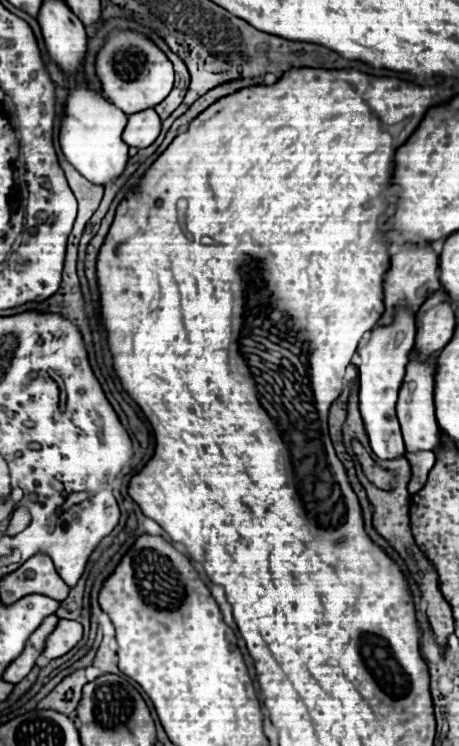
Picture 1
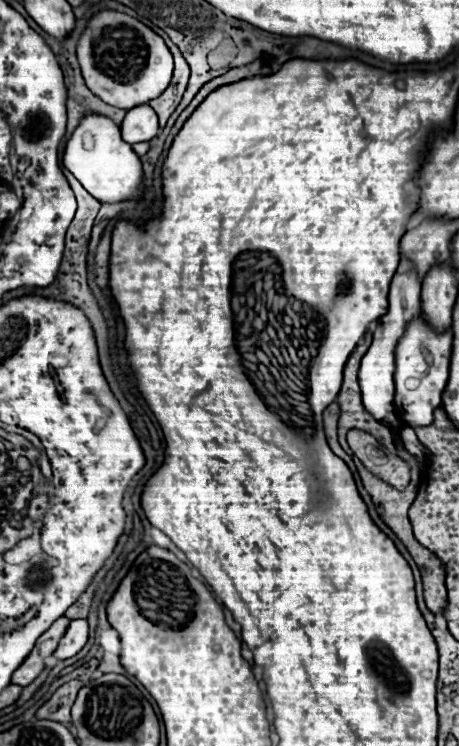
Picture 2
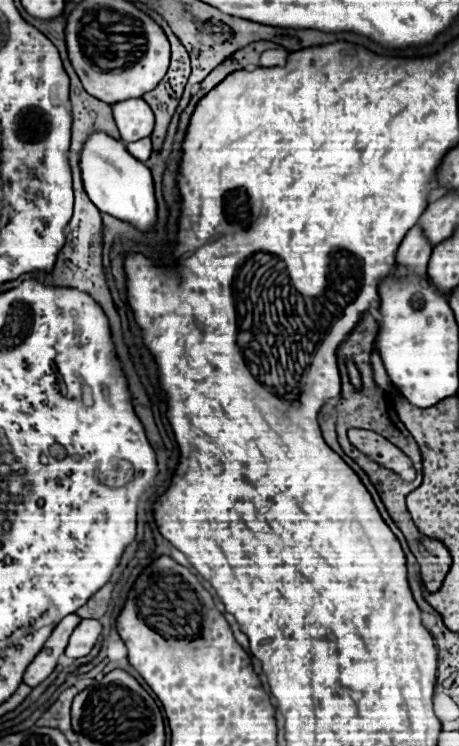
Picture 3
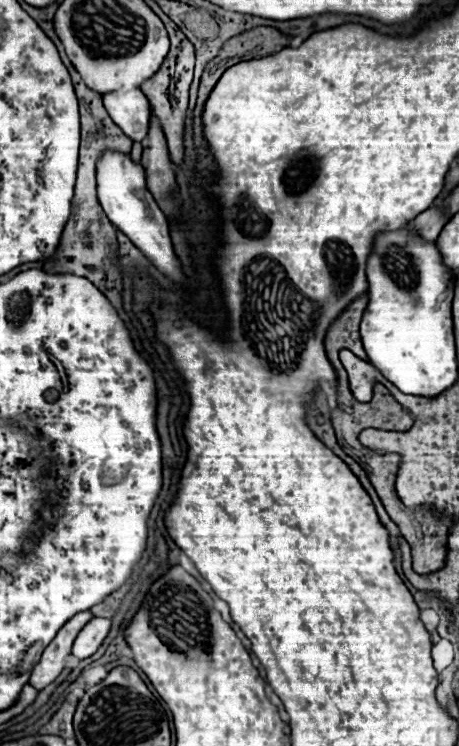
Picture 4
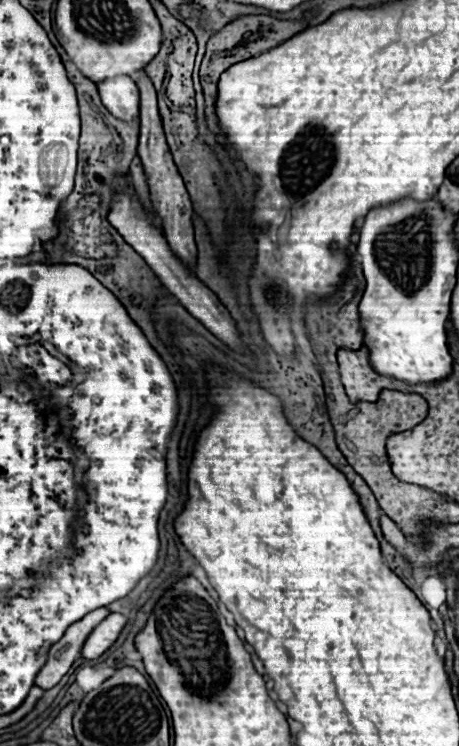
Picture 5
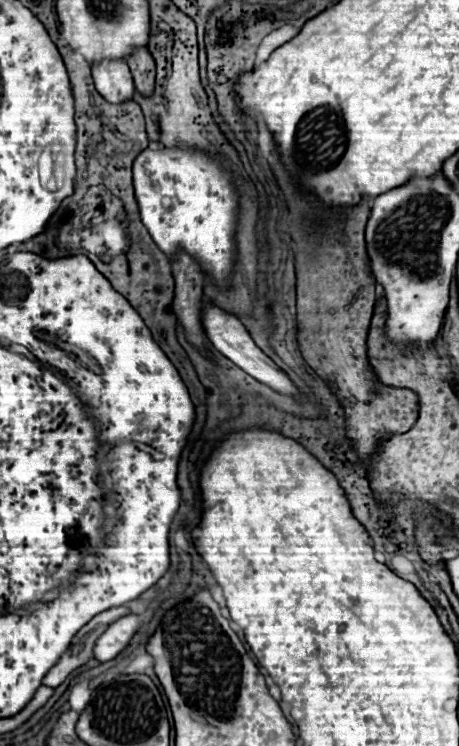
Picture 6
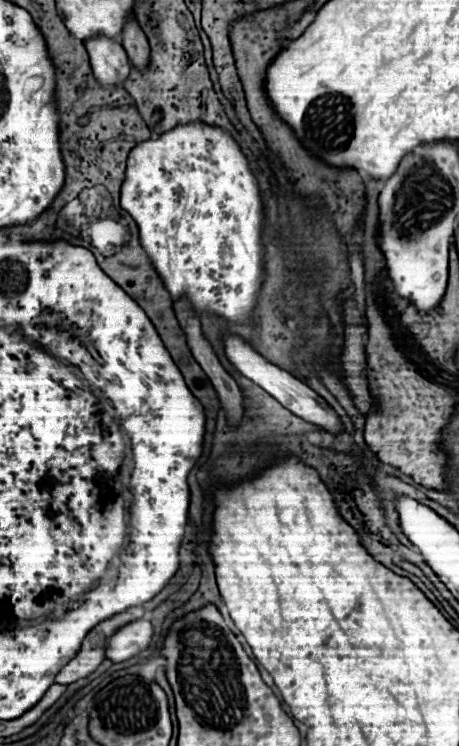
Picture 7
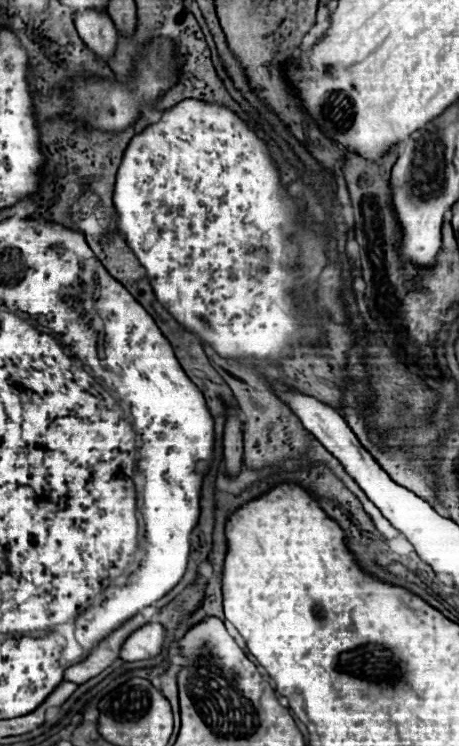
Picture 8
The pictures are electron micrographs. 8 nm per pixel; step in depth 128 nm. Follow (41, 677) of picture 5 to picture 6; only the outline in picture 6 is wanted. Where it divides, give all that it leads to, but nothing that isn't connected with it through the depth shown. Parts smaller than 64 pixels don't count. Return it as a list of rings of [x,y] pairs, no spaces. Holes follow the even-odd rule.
[[[124,606],[106,610],[104,614],[96,614],[96,618],[92,618],[92,622],[88,622],[88,626],[84,626],[76,634],[76,638],[72,638],[72,650],[64,652],[64,658],[60,658],[60,662],[56,662],[56,666],[52,666],[52,670],[48,670],[42,684],[50,686],[50,688],[56,688],[58,684],[62,684],[72,670],[76,670],[78,666],[86,664],[92,658],[92,650],[94,650],[98,636],[112,622],[116,622],[118,618],[122,618],[126,614],[130,614],[130,610],[124,608]]]

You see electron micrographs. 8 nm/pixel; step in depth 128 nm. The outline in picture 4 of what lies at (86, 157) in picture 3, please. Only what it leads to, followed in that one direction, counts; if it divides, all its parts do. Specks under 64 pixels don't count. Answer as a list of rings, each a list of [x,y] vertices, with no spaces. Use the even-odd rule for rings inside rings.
[[[108,150],[108,154],[104,154],[100,162],[96,162],[96,182],[98,182],[96,184],[98,202],[106,212],[106,216],[110,218],[110,222],[118,226],[172,282],[182,284],[184,274],[172,250],[168,220],[162,214],[162,210],[156,206],[156,200],[146,188],[144,168],[138,162],[134,162],[128,154],[116,154],[116,150]]]

